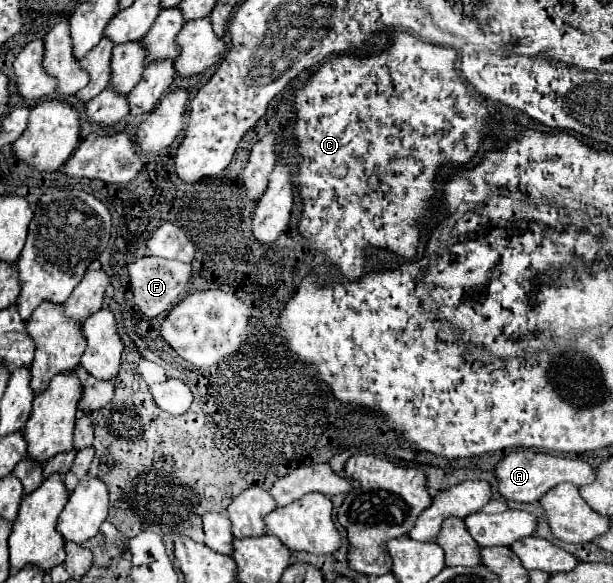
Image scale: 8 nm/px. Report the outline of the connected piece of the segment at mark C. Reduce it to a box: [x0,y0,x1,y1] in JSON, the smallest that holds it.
[295,31,489,279]

